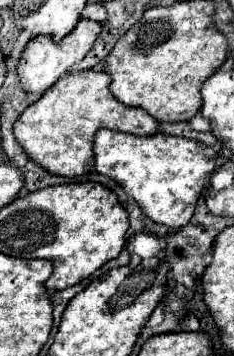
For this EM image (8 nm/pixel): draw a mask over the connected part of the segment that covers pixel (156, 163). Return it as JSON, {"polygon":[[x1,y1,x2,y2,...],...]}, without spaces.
{"polygon":[[102,129,94,137,94,167,100,175,106,175,108,179,116,181,124,193,128,193,142,213,152,219,154,223,162,223,170,229,178,229,190,223,190,217,194,213,196,201,200,197,200,191,206,183,206,177,214,171,216,157,212,147,204,147,198,141,186,139,186,137,176,137,176,135,148,135,148,137,138,137,138,135,126,135,126,133,116,133]]}

